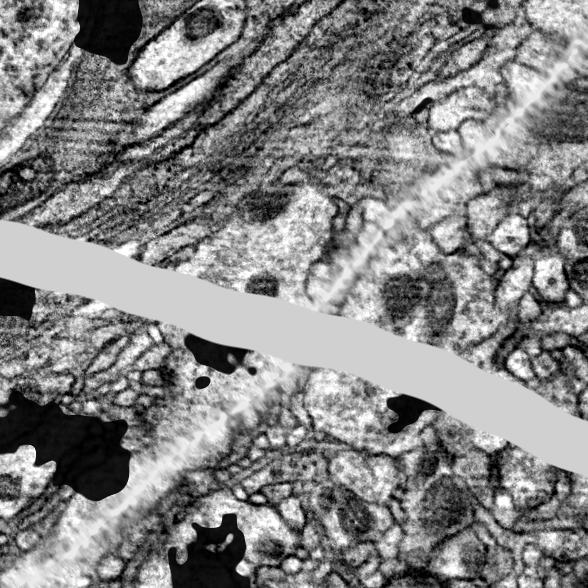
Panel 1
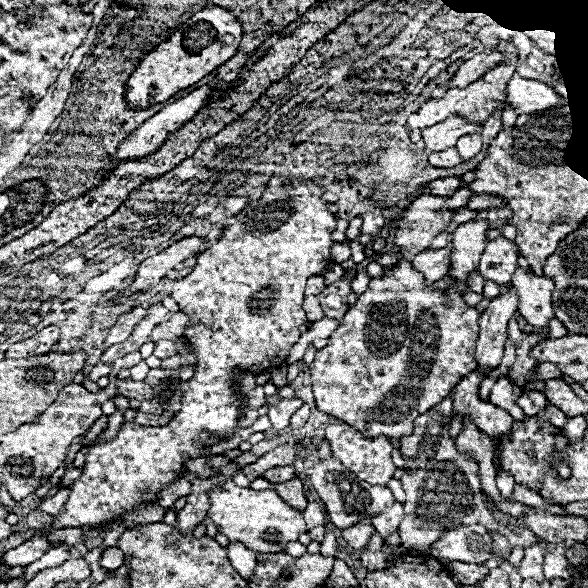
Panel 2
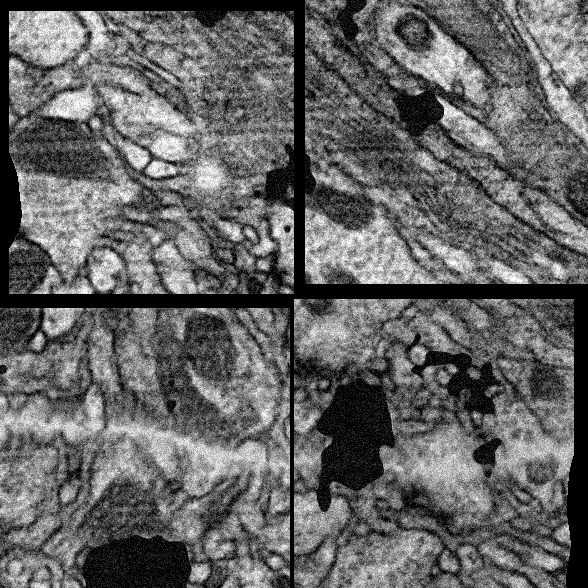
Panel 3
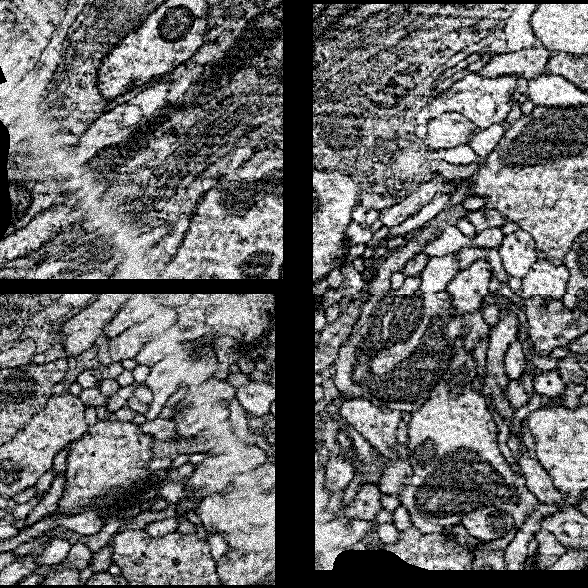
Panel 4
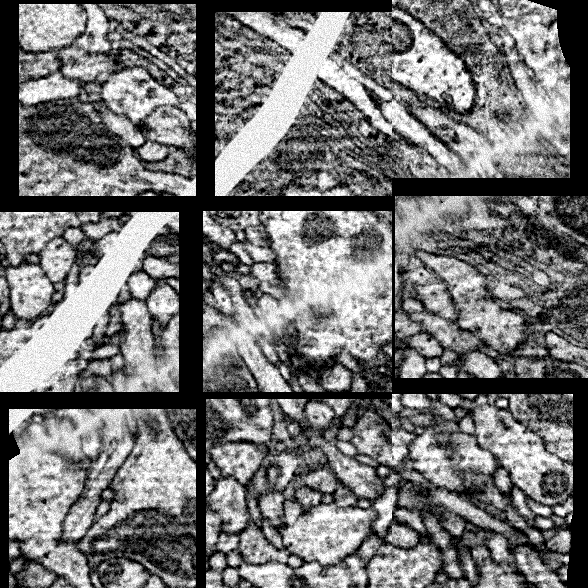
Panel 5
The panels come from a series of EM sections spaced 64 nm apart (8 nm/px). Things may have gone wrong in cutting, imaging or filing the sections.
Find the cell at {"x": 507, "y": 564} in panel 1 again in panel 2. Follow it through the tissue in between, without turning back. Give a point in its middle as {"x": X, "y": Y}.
{"x": 502, "y": 548}

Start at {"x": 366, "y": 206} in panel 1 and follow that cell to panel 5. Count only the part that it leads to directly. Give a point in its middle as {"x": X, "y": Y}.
{"x": 54, "y": 166}

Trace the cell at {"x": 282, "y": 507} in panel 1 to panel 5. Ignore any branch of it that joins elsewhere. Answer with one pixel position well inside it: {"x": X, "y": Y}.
{"x": 307, "y": 498}

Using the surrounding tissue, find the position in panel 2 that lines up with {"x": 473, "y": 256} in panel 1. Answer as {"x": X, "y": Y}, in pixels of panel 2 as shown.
{"x": 459, "y": 283}

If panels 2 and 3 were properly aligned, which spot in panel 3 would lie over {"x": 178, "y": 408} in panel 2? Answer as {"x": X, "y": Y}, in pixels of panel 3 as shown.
{"x": 405, "y": 413}

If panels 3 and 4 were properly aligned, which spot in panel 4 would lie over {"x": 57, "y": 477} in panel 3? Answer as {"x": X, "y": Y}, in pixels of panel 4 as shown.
{"x": 531, "y": 438}

